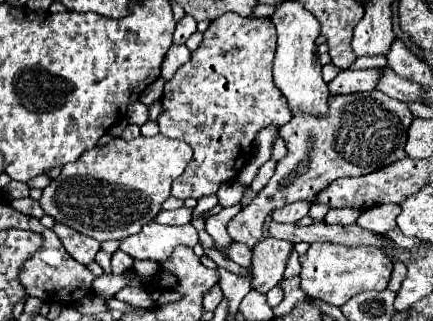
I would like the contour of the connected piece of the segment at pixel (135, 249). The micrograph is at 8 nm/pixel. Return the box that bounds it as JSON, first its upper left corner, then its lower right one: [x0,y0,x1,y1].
[120,221,198,261]

